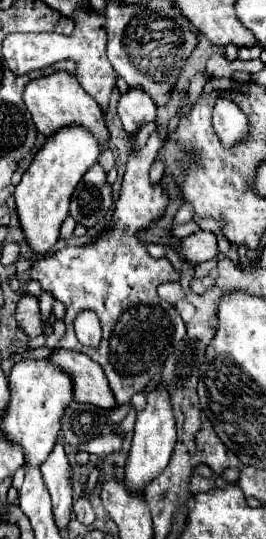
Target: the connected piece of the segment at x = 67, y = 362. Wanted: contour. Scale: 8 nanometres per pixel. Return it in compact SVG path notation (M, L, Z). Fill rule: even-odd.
M60 348L60 350L50 350L50 356L46 360L70 376L76 402L90 402L106 410L116 406L104 370L92 358L80 352Z

